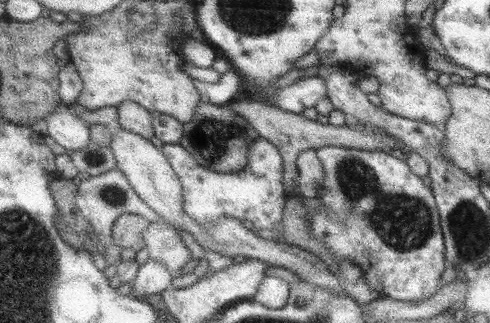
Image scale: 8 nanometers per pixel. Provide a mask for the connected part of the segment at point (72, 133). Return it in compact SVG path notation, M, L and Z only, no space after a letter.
M68 105L47 117L48 135L67 151L85 149L92 142L91 125L75 115Z

